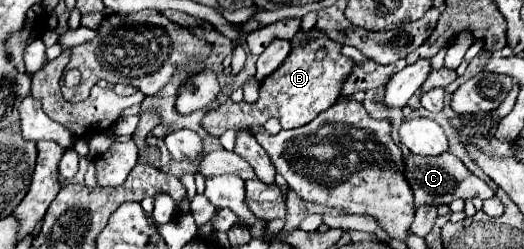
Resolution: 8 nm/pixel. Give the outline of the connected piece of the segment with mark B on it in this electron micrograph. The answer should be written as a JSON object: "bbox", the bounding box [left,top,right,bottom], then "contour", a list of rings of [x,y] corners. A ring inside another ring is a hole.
{"bbox":[203,27,355,137],"contour":[[[313,27],[311,31],[299,31],[291,39],[291,53],[287,55],[283,65],[261,81],[259,99],[253,105],[247,103],[247,101],[235,103],[231,99],[227,99],[225,103],[221,103],[219,107],[211,109],[205,115],[203,127],[211,135],[219,137],[227,129],[237,131],[237,129],[243,129],[243,127],[265,125],[265,121],[271,119],[271,117],[277,117],[281,121],[283,129],[295,129],[295,127],[307,125],[311,119],[315,119],[321,111],[329,109],[339,99],[343,83],[347,81],[349,73],[355,67],[355,63],[349,57],[341,55],[341,47],[343,45],[329,39],[317,27]],[[323,45],[329,49],[329,59],[325,61],[325,65],[317,63],[317,59],[315,59],[315,51]]]}

